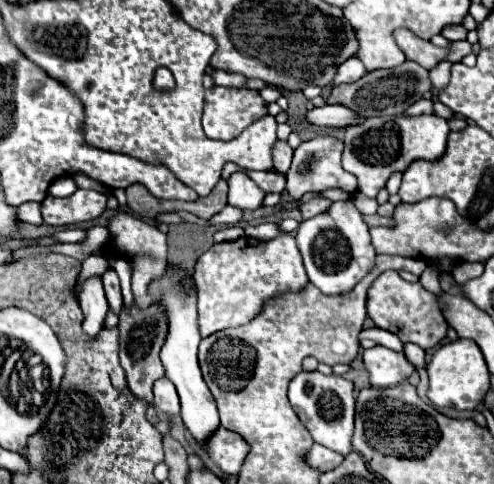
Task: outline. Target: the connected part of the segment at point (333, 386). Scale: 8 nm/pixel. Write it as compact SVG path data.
M299 372L289 384L289 400L311 432L313 440L321 446L327 446L343 456L351 452L351 434L353 434L353 416L355 416L355 398L353 398L353 382L345 380L343 376L325 376L321 372Z

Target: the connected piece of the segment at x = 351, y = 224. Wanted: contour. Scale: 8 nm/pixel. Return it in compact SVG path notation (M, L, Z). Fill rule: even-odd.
M351 200L333 202L325 212L303 220L295 234L295 242L301 252L309 282L315 284L323 294L335 296L351 292L355 284L375 266L375 250L371 246L369 226Z

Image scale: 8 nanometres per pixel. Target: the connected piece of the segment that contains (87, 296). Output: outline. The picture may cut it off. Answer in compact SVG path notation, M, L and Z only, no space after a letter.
M99 276L89 278L79 292L79 306L83 310L83 330L89 336L97 336L103 330L105 316L109 312L105 294L103 294L103 284Z

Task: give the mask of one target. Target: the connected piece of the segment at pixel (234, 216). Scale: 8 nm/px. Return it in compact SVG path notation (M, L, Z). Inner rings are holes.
M227 204L221 212L217 212L215 216L211 216L209 224L211 224L211 226L219 226L219 224L223 224L223 226L231 226L231 224L237 224L237 222L243 220L241 214L243 214L241 208L231 208L231 206Z

